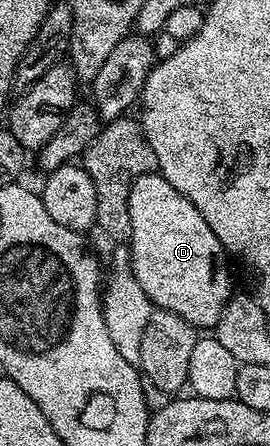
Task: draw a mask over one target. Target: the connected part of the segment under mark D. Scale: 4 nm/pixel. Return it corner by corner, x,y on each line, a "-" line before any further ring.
154,171
135,179
129,187
129,210
131,211
131,235
128,239
130,267
134,278
147,295
153,307
166,309
179,319
191,323
198,331
212,330
223,315
230,297
234,296
233,277
229,274
230,258
225,249
215,239
215,231
207,227
207,219
195,211
195,207
160,172

